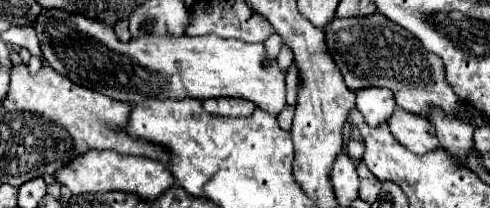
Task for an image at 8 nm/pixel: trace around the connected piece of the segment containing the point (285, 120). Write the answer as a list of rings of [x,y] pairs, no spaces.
[[[291,105],[283,107],[283,111],[277,115],[277,123],[279,123],[281,129],[291,131],[291,123],[293,123],[293,107]]]

